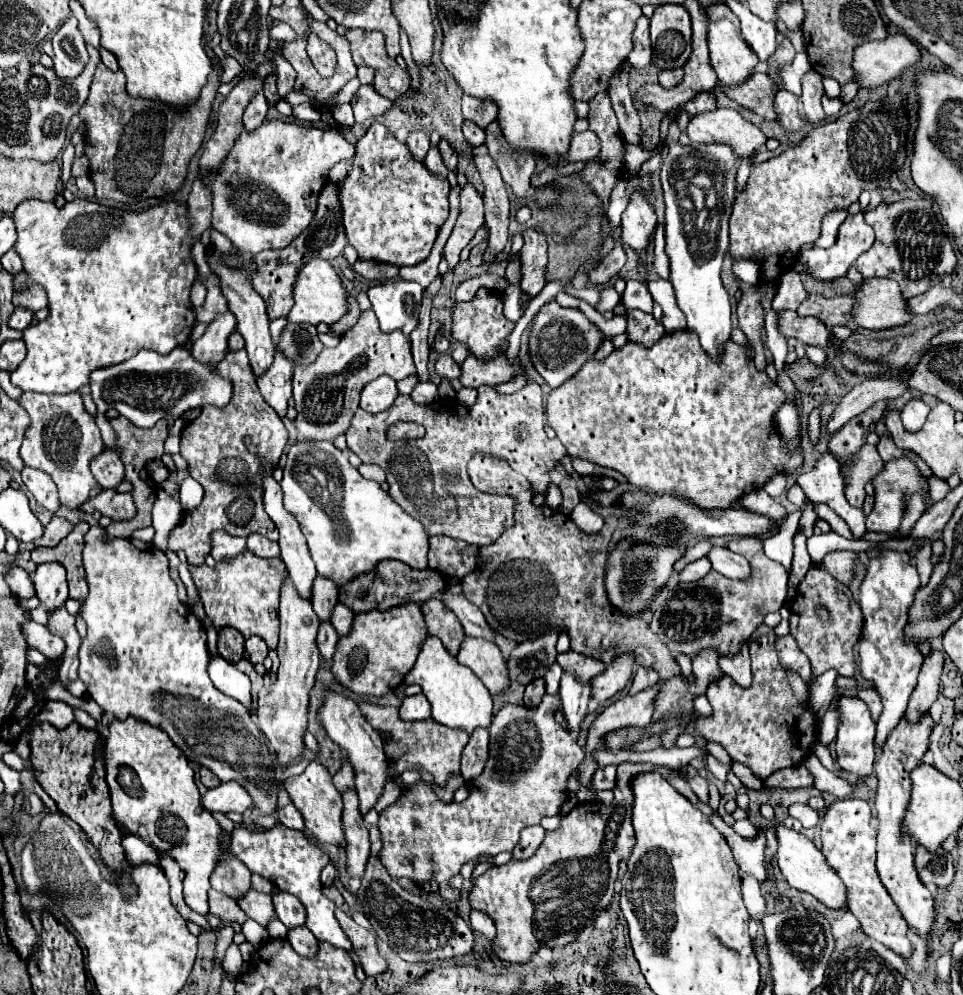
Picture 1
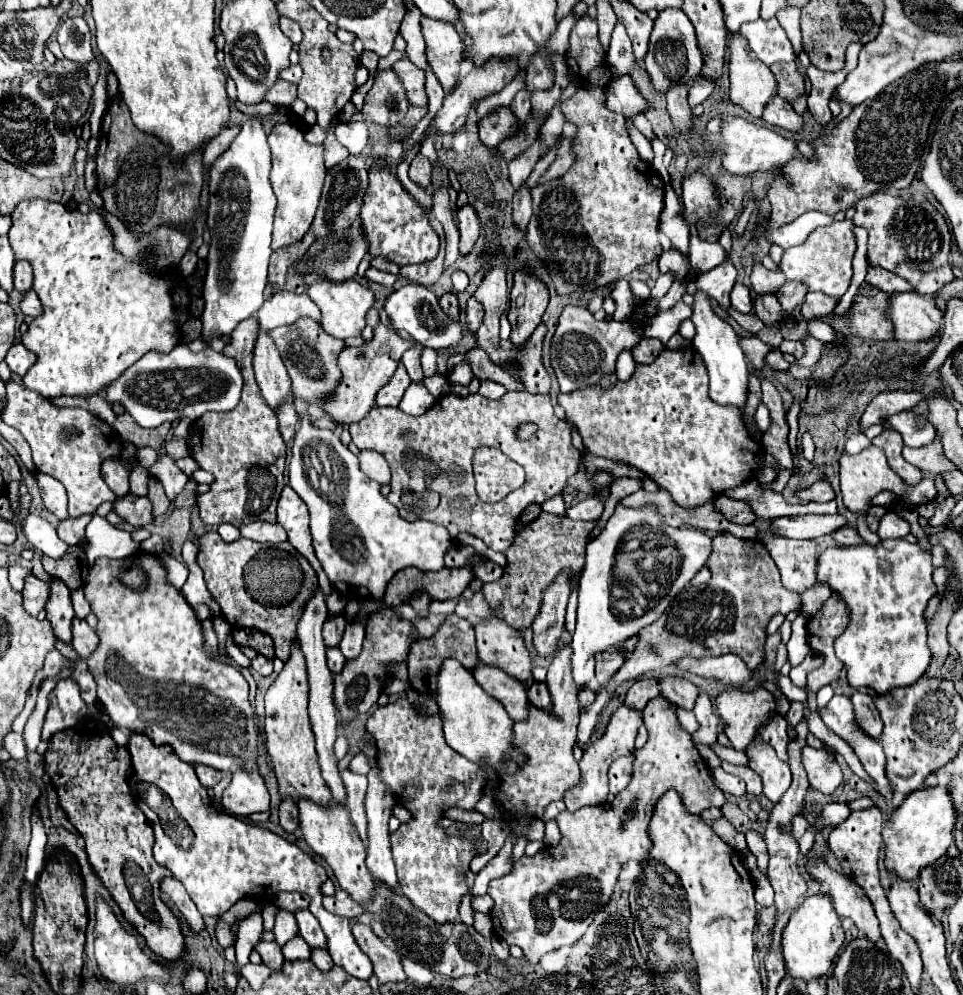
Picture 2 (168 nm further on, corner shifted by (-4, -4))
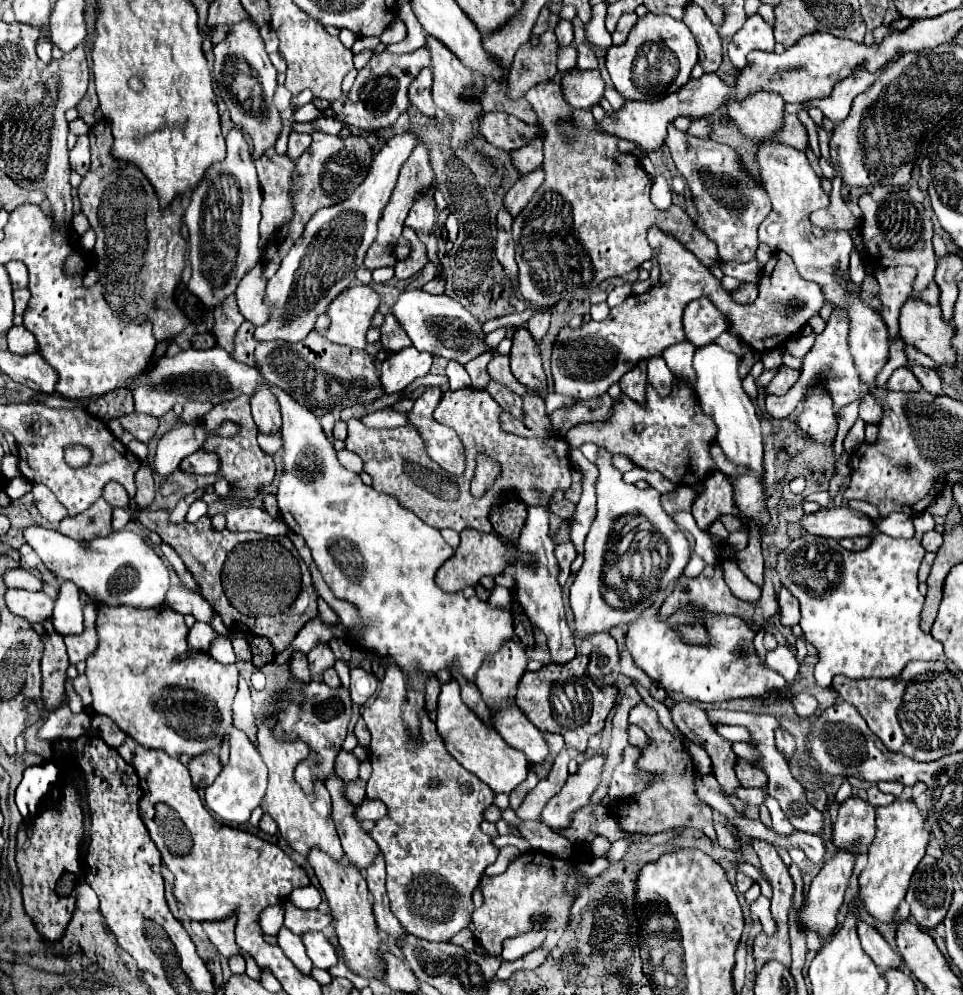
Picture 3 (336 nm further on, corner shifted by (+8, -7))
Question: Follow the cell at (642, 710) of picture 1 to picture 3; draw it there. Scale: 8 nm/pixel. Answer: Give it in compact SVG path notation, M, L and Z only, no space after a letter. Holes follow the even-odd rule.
M604 753L592 755L578 767L576 773L568 775L560 793L556 793L542 811L542 821L546 825L550 825L556 831L564 829L568 827L568 815L590 803L592 793L600 785L604 761L606 761Z

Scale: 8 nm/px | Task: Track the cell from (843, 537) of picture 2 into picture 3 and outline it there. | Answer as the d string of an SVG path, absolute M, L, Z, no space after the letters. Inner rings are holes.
M852 537L852 539L840 539L840 545L848 551L862 551L864 547L868 547L870 541L872 537Z

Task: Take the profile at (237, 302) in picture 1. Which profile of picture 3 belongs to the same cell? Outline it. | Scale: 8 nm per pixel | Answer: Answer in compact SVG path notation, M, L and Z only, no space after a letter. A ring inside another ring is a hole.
M260 383L252 393L252 417L254 417L254 423L258 425L258 431L262 433L280 431L280 425L282 425L280 405L276 395L272 395L266 383Z

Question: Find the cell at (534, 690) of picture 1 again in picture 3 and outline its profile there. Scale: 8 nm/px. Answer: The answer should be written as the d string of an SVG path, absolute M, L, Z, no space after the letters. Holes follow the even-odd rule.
M578 655L564 667L550 663L536 673L526 671L520 679L516 695L516 705L540 731L560 733L566 739L572 739L566 745L574 745L578 751L584 751L588 737L604 727L604 719L610 713L618 693L616 687L596 687L592 677L586 673L586 667L588 655Z

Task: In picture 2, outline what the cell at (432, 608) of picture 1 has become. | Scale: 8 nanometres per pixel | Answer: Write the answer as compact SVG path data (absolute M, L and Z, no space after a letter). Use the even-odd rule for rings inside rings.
M450 614L446 618L446 622L436 632L436 636L432 636L430 640L418 640L418 646L412 646L410 648L410 654L408 654L408 680L410 680L412 690L416 690L422 696L436 698L436 674L440 670L440 664L446 658L456 658L470 672L478 664L474 628L470 628L470 622L468 620L462 620L456 614Z

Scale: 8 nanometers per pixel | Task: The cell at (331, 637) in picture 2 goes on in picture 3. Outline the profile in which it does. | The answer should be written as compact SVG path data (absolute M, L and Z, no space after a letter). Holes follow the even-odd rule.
M318 643L310 653L308 653L308 665L310 665L310 671L314 677L320 677L324 669L332 667L336 661L332 649L328 643Z

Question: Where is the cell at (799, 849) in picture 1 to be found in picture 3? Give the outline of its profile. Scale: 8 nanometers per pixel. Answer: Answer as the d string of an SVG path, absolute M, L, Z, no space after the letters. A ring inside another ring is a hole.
M858 921L858 937L860 937L862 949L868 953L868 957L872 957L872 961L880 967L880 971L886 971L888 967L900 967L902 965L900 955L866 921Z

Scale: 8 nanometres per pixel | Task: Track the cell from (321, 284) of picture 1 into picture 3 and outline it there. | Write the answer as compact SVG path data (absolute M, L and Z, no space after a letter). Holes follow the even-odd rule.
M356 285L340 293L326 315L330 317L330 329L326 339L338 345L348 345L356 349L366 347L366 331L370 329L370 319L380 305L380 295L368 285Z

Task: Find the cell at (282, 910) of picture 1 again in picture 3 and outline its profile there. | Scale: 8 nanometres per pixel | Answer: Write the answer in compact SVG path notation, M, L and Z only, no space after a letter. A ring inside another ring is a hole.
M308 931L308 933L302 935L302 941L304 941L304 947L306 947L308 957L312 959L314 967L330 969L338 961L334 947L330 945L330 941L328 941L328 937L324 933Z

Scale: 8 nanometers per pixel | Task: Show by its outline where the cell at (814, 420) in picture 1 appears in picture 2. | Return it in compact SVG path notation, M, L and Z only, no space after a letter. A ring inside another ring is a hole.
M820 480L816 484L812 484L806 492L800 492L800 498L804 502L810 502L810 500L816 500L816 502L830 502L834 500L834 490L830 488L830 484L826 480Z

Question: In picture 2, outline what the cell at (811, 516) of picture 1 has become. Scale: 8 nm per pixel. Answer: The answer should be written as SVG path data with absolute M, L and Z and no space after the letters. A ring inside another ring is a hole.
M758 532L758 540L766 546L772 560L780 568L784 588L804 592L816 584L816 554L812 540L792 540L772 532Z

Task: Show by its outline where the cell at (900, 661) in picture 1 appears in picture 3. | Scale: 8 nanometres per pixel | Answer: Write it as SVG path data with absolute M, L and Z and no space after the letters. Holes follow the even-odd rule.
M878 533L864 551L846 551L836 539L802 535L780 553L776 565L778 579L800 601L800 627L806 633L806 641L818 651L814 677L820 687L830 687L836 675L848 679L892 679L898 677L910 661L936 661L942 657L940 643L924 635L918 627L924 595L918 591L916 575L924 553L916 539L892 539L882 533Z

